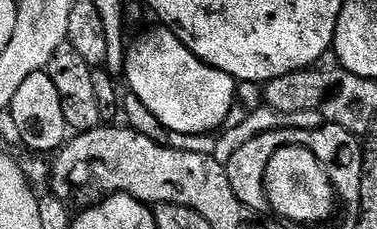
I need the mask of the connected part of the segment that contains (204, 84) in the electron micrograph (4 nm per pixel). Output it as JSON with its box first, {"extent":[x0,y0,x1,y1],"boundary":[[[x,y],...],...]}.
{"extent":[123,29,236,135],"boundary":[[[155,29],[146,31],[133,46],[131,43],[127,47],[123,72],[123,77],[128,78],[127,89],[138,96],[138,100],[142,100],[142,104],[146,104],[173,135],[219,131],[228,122],[228,113],[236,102],[236,79],[198,60],[172,30]]]}

